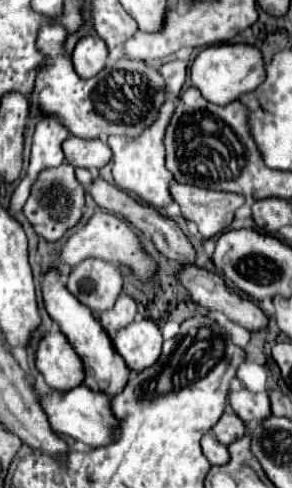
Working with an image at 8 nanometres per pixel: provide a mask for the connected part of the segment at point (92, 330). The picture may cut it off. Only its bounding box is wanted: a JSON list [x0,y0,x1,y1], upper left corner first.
[41,268,129,398]

